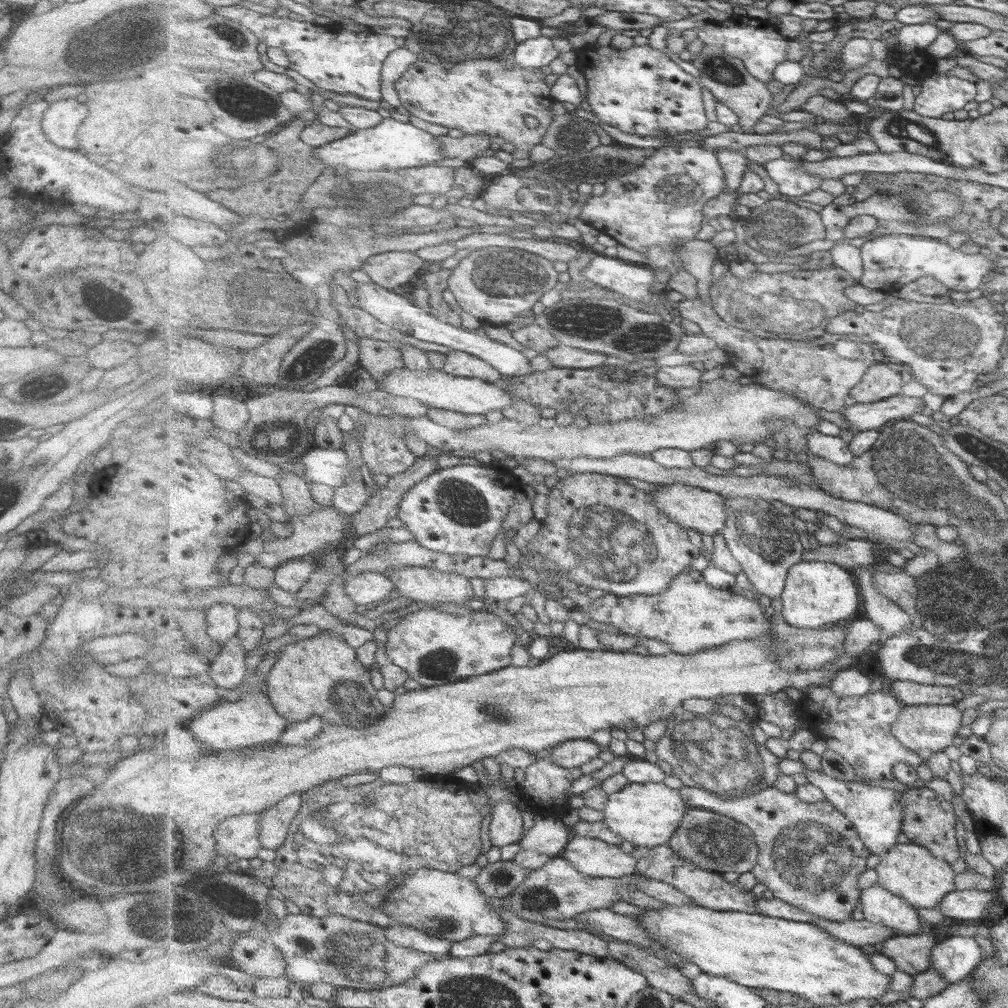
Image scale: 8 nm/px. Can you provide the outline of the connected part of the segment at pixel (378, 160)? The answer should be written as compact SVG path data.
M389 117L382 124L371 129L359 129L335 142L316 148L314 157L328 162L328 166L348 166L354 170L402 170L402 168L418 168L439 165L449 161L444 154L441 138L424 130L410 120L402 122Z

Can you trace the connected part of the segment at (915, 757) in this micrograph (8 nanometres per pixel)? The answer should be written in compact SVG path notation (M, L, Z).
M813 686L805 691L805 698L800 704L800 713L803 716L805 713L809 720L807 724L810 730L814 731L820 739L827 741L827 746L835 751L838 751L842 756L845 756L855 768L859 777L864 780L896 780L894 776L894 766L902 762L918 768L926 763L924 759L913 750L906 748L903 742L898 740L898 737L892 732L893 724L900 719L900 714L904 712L906 705L900 703L898 696L894 695L892 688L885 686L882 691L875 692L857 698L838 697L834 693L834 689L825 686Z

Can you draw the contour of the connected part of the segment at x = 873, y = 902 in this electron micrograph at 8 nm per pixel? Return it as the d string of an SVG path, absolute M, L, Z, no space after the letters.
M880 881L863 891L861 908L867 920L893 928L900 935L920 935L927 928L917 908L882 886Z

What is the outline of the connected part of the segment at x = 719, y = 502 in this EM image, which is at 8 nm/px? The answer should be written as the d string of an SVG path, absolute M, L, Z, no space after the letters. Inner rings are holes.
M686 483L659 484L651 494L655 496L655 505L661 508L674 522L686 529L695 529L703 535L720 534L729 519L727 513L727 497L719 492Z

